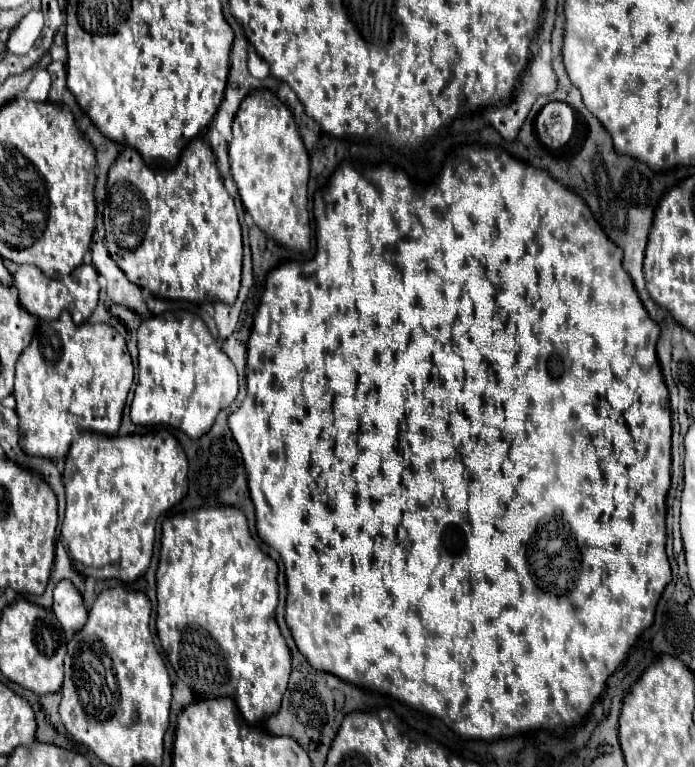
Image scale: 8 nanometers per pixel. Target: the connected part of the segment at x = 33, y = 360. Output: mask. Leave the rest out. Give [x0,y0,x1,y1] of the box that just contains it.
[15,312,133,460]

